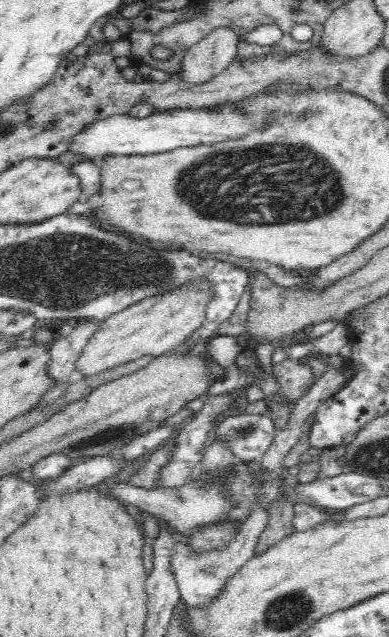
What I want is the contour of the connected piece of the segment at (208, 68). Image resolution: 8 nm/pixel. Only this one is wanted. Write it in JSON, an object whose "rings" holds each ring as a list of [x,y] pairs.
{"rings":[[[217,28],[185,55],[179,73],[191,84],[202,84],[222,73],[236,59],[239,37],[233,28]]]}

